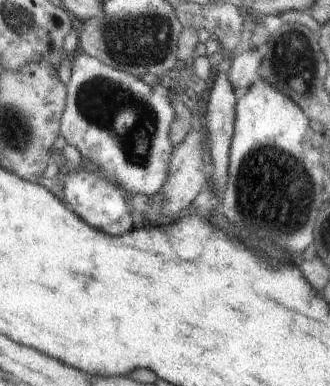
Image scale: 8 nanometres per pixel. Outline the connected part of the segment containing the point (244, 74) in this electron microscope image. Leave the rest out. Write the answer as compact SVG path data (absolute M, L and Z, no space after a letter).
M247 46L242 51L236 59L233 58L230 69L227 71L230 81L239 93L260 81L262 71L262 55L256 48Z

